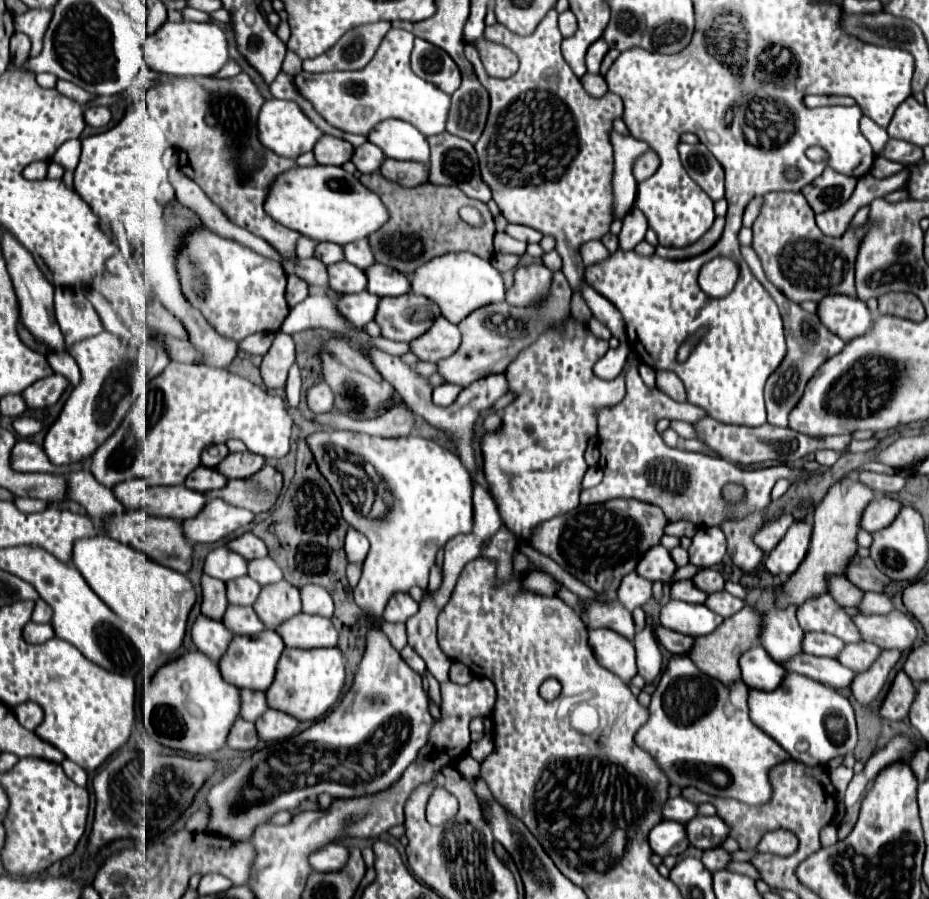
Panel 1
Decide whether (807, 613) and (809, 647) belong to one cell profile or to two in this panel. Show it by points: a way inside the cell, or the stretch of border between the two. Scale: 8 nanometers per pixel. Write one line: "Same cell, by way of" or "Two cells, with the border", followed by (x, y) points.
Two cells, with the border (805, 633), (828, 633), (829, 635), (834, 635), (838, 638), (841, 638), (846, 643)

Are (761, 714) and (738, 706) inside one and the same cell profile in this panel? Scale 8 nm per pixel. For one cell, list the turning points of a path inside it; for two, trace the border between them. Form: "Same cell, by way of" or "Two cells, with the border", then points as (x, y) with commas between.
Two cells, with the border (751, 689), (748, 704), (752, 722), (764, 732), (767, 732), (768, 736), (776, 740), (788, 752), (791, 759)

